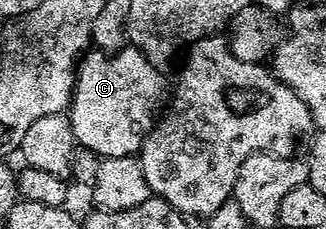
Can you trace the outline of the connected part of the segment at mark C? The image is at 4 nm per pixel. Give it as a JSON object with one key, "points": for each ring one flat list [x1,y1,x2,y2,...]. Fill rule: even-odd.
{"points":[[136,46,110,53,90,50,78,64,69,106,76,142,102,158,134,156,154,128,165,87,162,75,162,70]]}

